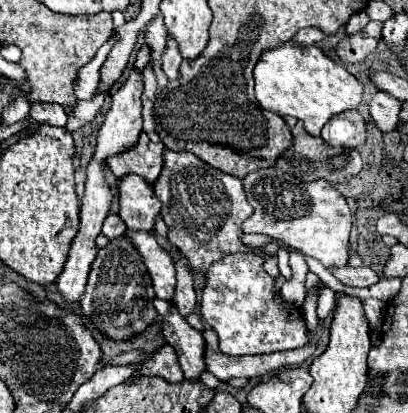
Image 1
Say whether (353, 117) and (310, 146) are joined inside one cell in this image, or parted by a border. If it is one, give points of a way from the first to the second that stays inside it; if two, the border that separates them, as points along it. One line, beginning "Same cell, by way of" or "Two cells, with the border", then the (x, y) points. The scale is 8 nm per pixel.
Two cells, with the border (320, 136), (321, 139), (324, 139), (325, 143), (328, 143), (329, 145), (331, 145), (331, 147), (344, 147), (347, 149), (358, 150)

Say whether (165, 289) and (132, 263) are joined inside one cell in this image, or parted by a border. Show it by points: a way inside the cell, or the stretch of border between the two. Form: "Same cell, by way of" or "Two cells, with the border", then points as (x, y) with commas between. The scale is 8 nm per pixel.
Two cells, with the border (128, 232), (129, 239), (132, 239), (132, 242), (136, 244), (149, 270), (156, 298)

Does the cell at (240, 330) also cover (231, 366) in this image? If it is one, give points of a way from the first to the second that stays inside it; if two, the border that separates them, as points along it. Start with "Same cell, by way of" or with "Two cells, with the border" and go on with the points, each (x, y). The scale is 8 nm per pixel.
Two cells, with the border (207, 326), (217, 332), (219, 349), (227, 355), (234, 355), (235, 357), (243, 355), (257, 356), (276, 353), (277, 351), (298, 349)

